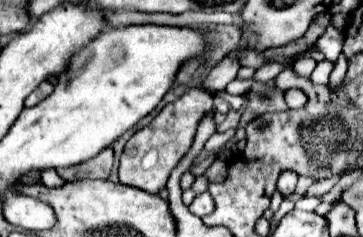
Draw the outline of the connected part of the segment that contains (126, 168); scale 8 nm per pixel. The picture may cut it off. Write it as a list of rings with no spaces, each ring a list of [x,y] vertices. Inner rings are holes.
[[[190,88],[186,94],[182,94],[176,102],[166,104],[156,118],[142,130],[138,130],[124,146],[124,152],[120,156],[120,182],[126,186],[134,186],[146,192],[160,192],[166,186],[166,180],[172,172],[172,168],[180,162],[180,158],[190,150],[198,122],[202,116],[212,110],[214,96],[208,92],[202,92],[200,88]]]

